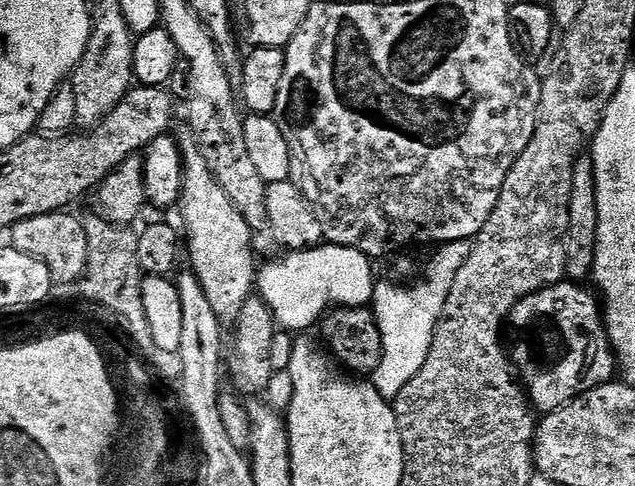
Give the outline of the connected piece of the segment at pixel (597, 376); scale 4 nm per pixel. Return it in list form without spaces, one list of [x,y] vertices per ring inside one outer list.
[[[563,279],[556,285],[549,285],[540,291],[536,291],[532,295],[528,295],[524,299],[520,299],[520,303],[516,303],[516,307],[512,307],[508,318],[508,324],[504,329],[504,337],[508,342],[508,356],[511,366],[516,370],[516,376],[526,391],[526,396],[530,398],[530,404],[539,414],[545,415],[556,411],[560,407],[564,407],[572,399],[576,399],[580,395],[584,395],[588,391],[592,391],[601,385],[609,385],[616,377],[616,358],[614,356],[614,348],[610,345],[610,336],[606,333],[606,322],[604,320],[604,309],[600,304],[599,298],[586,290],[587,286],[582,283],[575,283],[569,279]]]

